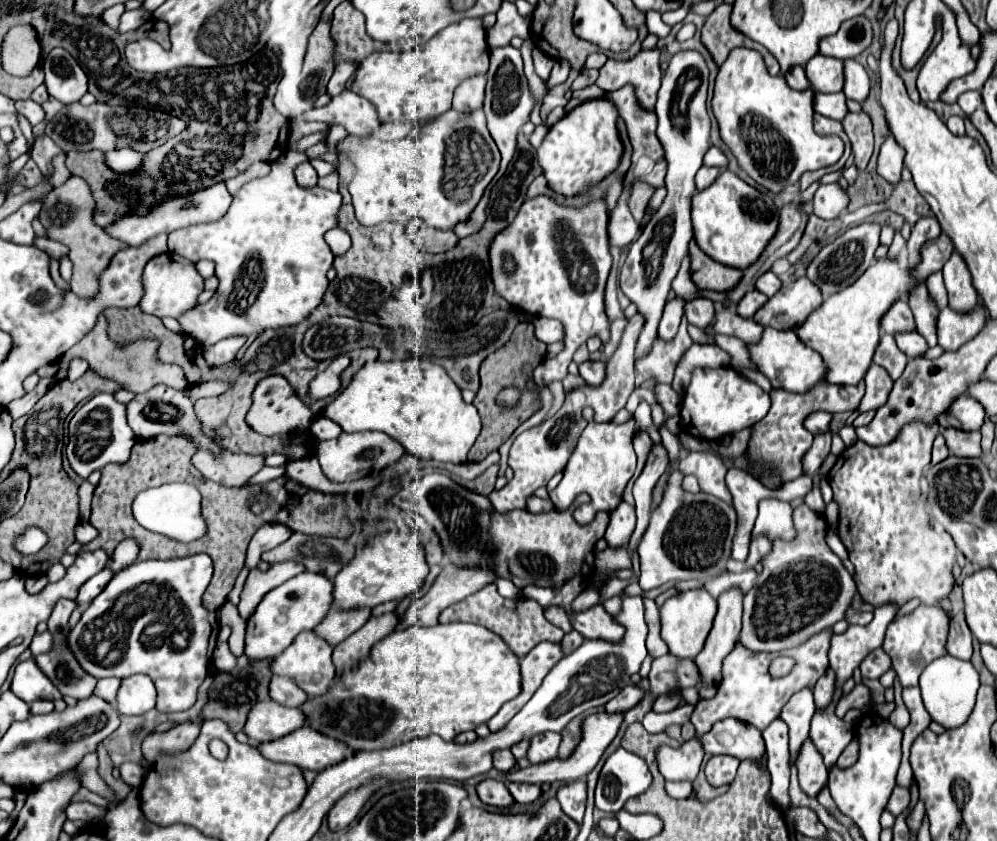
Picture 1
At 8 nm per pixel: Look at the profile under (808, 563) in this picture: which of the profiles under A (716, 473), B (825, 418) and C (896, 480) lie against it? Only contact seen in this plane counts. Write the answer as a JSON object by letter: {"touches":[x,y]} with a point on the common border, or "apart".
{"A":"apart","B":"apart","C":{"touches":[855,583]}}

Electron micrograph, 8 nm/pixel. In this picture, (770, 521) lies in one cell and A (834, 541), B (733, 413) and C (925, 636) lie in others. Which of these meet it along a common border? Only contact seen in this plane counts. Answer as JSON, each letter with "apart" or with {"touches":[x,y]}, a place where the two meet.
{"A":"apart","B":"apart","C":"apart"}

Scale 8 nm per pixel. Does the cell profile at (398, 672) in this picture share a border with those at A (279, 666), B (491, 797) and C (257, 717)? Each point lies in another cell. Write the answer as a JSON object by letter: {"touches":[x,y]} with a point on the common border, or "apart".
{"A":{"touches":[325,692]},"B":"apart","C":{"touches":[305,715]}}

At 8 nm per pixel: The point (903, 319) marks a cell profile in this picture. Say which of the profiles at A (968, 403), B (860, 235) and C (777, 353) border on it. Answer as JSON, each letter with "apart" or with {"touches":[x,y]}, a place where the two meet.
{"A":"apart","B":"apart","C":"apart"}

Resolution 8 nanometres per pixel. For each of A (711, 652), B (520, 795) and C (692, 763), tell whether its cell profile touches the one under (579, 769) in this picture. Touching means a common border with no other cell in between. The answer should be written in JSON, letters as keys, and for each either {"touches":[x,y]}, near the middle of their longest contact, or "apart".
{"A":"apart","B":{"touches":[523,783]},"C":"apart"}

